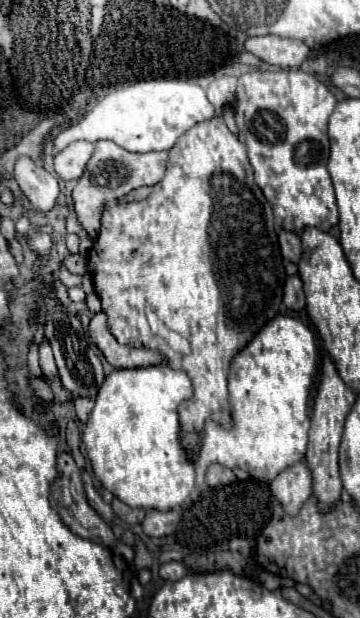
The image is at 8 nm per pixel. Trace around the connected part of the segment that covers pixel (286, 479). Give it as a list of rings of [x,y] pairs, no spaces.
[[[305,461],[287,467],[271,481],[273,497],[281,501],[283,509],[289,515],[297,515],[305,499],[309,499],[311,487],[313,487],[313,475]]]

